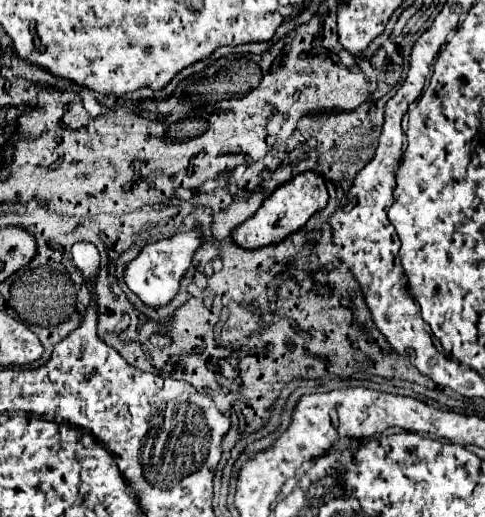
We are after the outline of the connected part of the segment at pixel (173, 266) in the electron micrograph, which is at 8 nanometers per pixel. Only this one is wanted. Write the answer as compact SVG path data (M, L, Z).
M191 230L191 232L181 232L181 234L175 234L171 238L165 238L165 240L159 240L159 242L143 246L141 254L127 264L127 270L125 270L125 282L127 282L127 286L147 306L167 304L179 292L179 280L183 278L185 270L191 266L193 254L195 254L195 250L201 244L203 244L201 232L199 230Z

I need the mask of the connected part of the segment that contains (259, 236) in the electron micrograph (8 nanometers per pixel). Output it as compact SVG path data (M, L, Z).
M303 172L301 176L295 176L295 180L291 180L289 184L283 184L281 188L277 188L277 192L273 192L269 196L269 200L265 200L251 218L247 218L243 224L239 224L231 234L233 242L243 250L257 250L263 246L277 244L277 242L285 240L289 234L301 230L305 226L305 222L317 210L323 210L327 204L327 198L329 198L329 194L325 188L325 180L321 176L317 176L315 172Z

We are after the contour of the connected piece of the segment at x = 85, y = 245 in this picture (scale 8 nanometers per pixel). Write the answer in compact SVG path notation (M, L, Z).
M77 242L77 244L73 244L71 254L73 254L75 266L81 268L83 274L89 278L87 280L89 290L93 290L93 286L95 286L95 272L99 268L99 252L97 252L97 248L93 244L89 244L89 242Z

